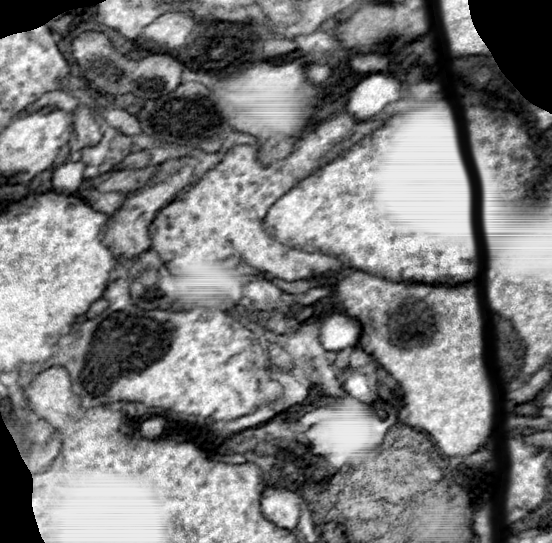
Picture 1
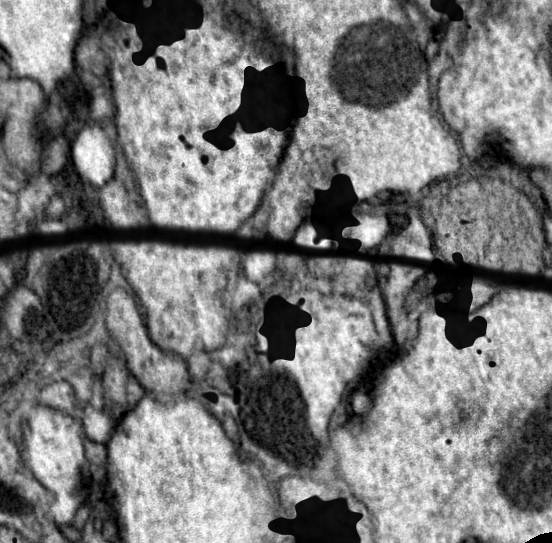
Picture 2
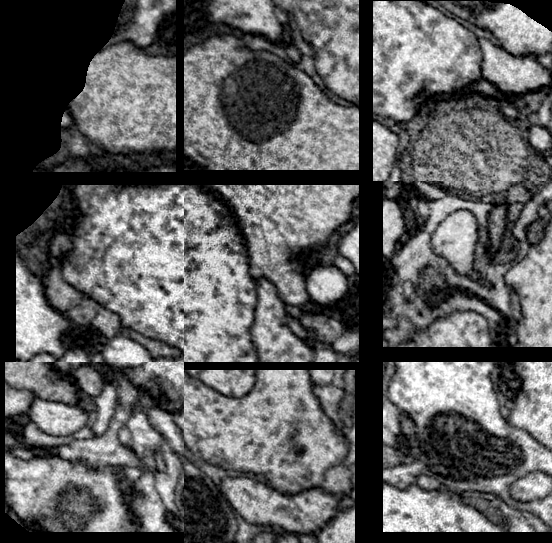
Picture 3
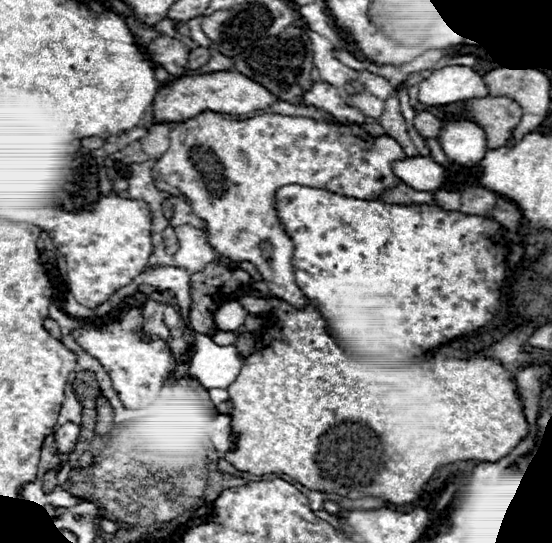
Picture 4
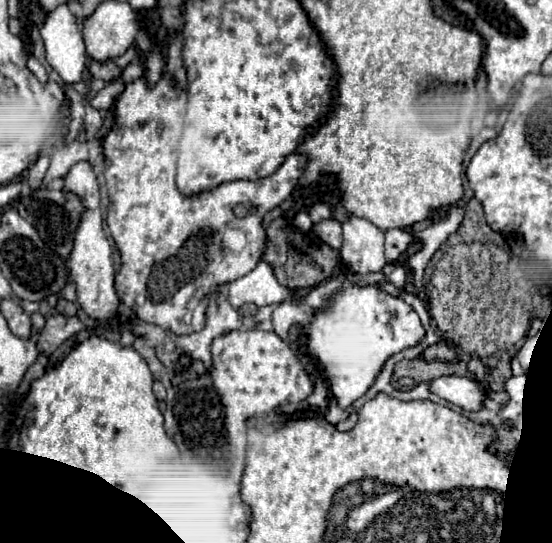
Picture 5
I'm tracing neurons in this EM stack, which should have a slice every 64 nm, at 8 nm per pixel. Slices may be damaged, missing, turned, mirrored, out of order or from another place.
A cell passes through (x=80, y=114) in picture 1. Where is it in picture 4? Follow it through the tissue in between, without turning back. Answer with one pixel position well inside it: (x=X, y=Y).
(x=194, y=4)

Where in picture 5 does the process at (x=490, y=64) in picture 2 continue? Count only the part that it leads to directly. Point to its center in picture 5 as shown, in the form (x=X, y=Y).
(x=543, y=178)

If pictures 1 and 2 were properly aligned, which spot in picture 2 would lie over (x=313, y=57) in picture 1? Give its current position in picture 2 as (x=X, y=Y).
(x=40, y=208)

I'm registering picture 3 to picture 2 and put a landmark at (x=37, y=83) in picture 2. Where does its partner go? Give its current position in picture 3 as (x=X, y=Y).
(x=43, y=351)

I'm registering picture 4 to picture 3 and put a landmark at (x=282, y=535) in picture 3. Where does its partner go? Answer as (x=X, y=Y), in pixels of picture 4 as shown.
(x=188, y=70)

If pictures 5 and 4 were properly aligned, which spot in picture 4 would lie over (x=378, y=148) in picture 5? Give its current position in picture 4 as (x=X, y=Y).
(x=311, y=389)

